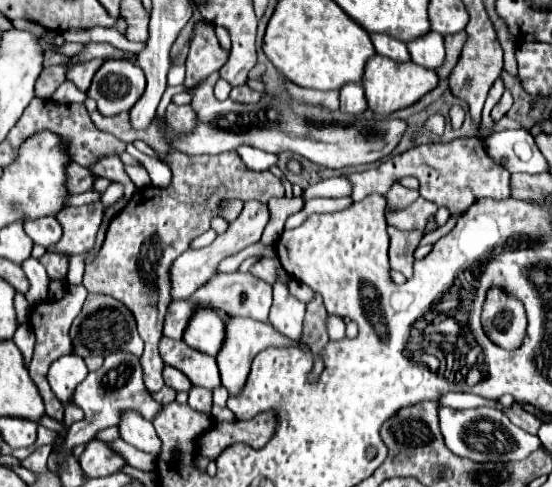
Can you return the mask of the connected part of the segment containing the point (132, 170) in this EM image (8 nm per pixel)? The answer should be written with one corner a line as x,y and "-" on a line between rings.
125,165
125,173
129,175
129,179
131,179
139,189
151,185
149,175
147,175
147,171
145,171
143,165

